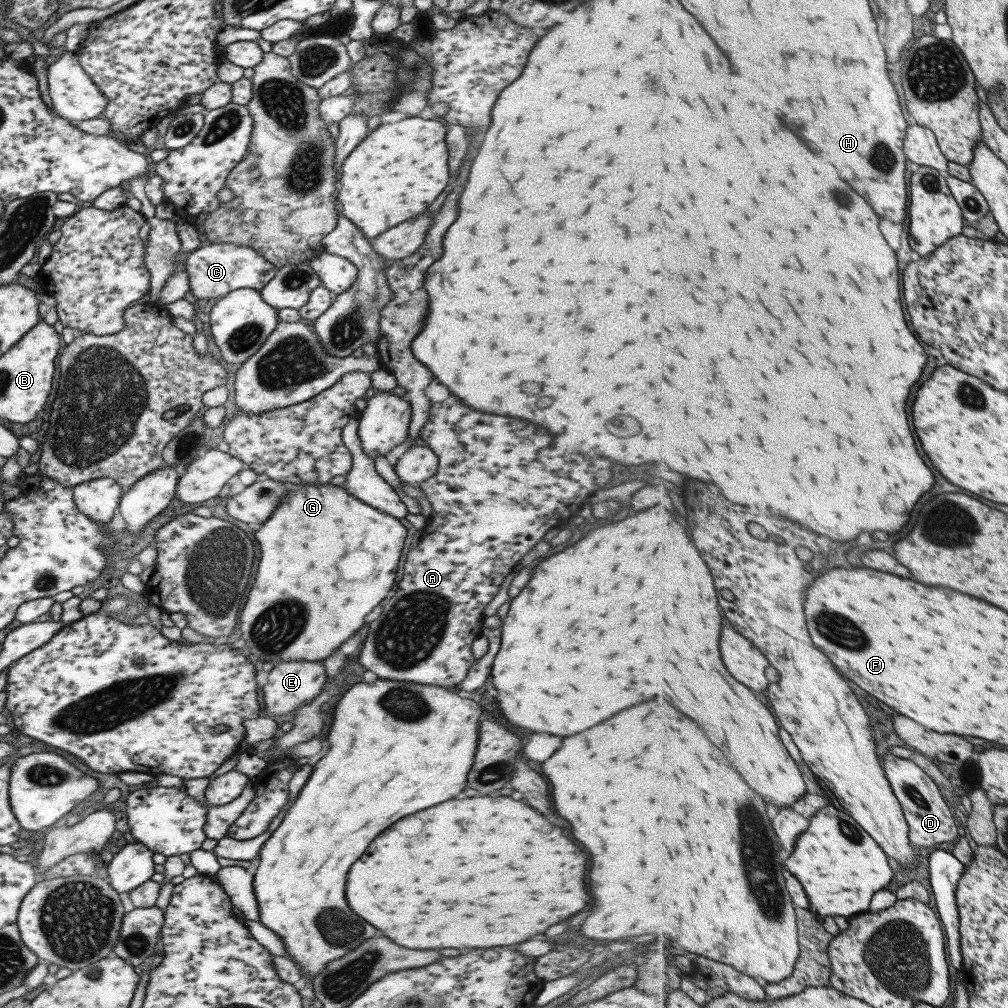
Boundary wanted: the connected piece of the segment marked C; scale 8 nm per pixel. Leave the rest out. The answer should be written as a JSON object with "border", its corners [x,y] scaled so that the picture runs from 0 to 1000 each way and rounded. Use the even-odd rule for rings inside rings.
{"border":[[[226,240],[198,243],[193,249],[188,251],[184,258],[184,270],[187,274],[188,289],[196,298],[198,296],[217,296],[226,290],[238,286],[259,288],[271,276],[274,265],[267,262],[257,250],[239,242]]]}

